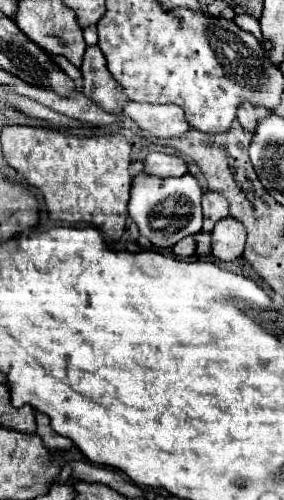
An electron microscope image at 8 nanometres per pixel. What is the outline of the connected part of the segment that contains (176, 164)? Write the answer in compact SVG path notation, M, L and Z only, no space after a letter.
M152 151L144 161L144 171L156 177L182 177L188 173L188 165L180 155Z

